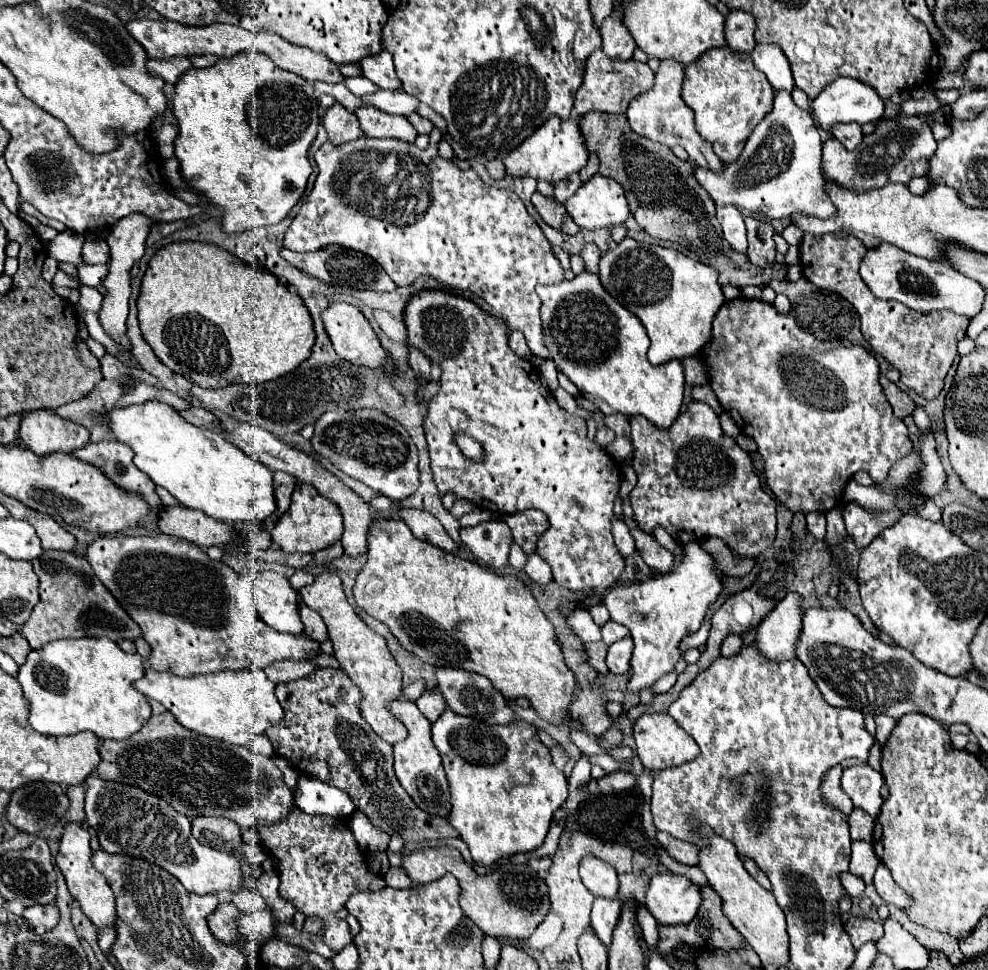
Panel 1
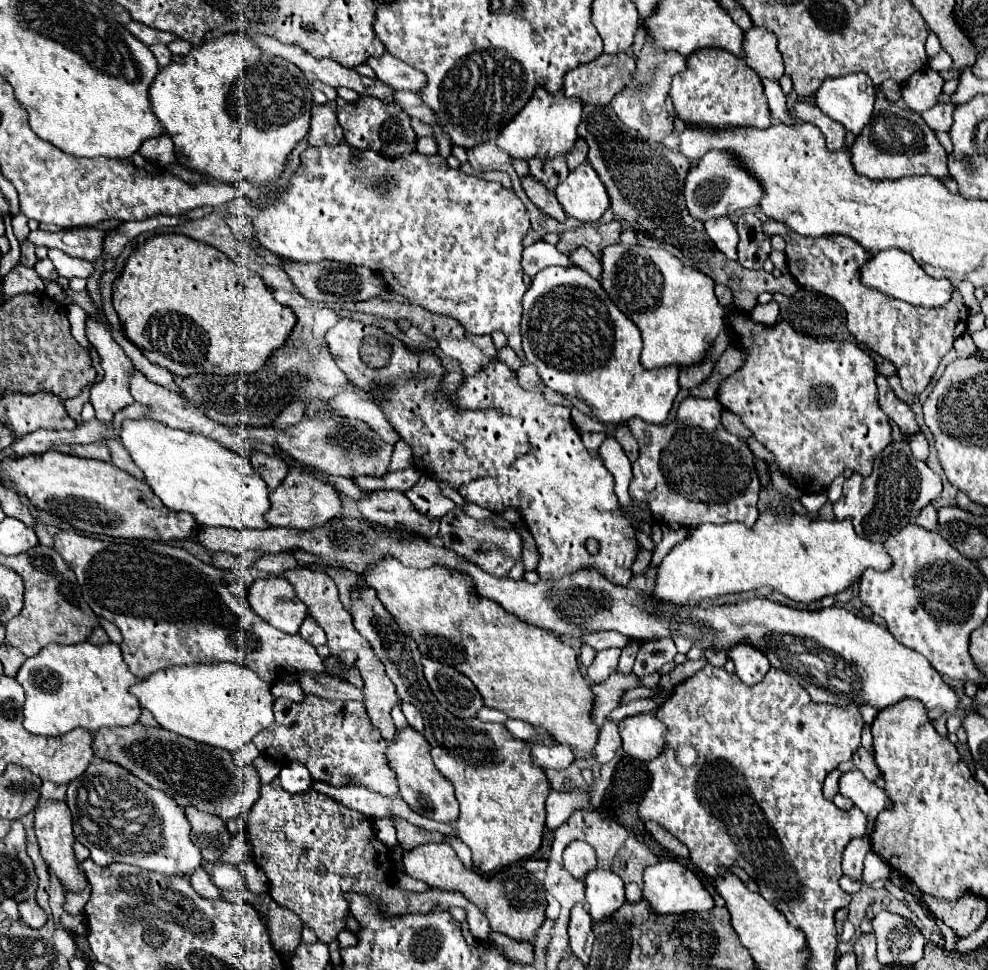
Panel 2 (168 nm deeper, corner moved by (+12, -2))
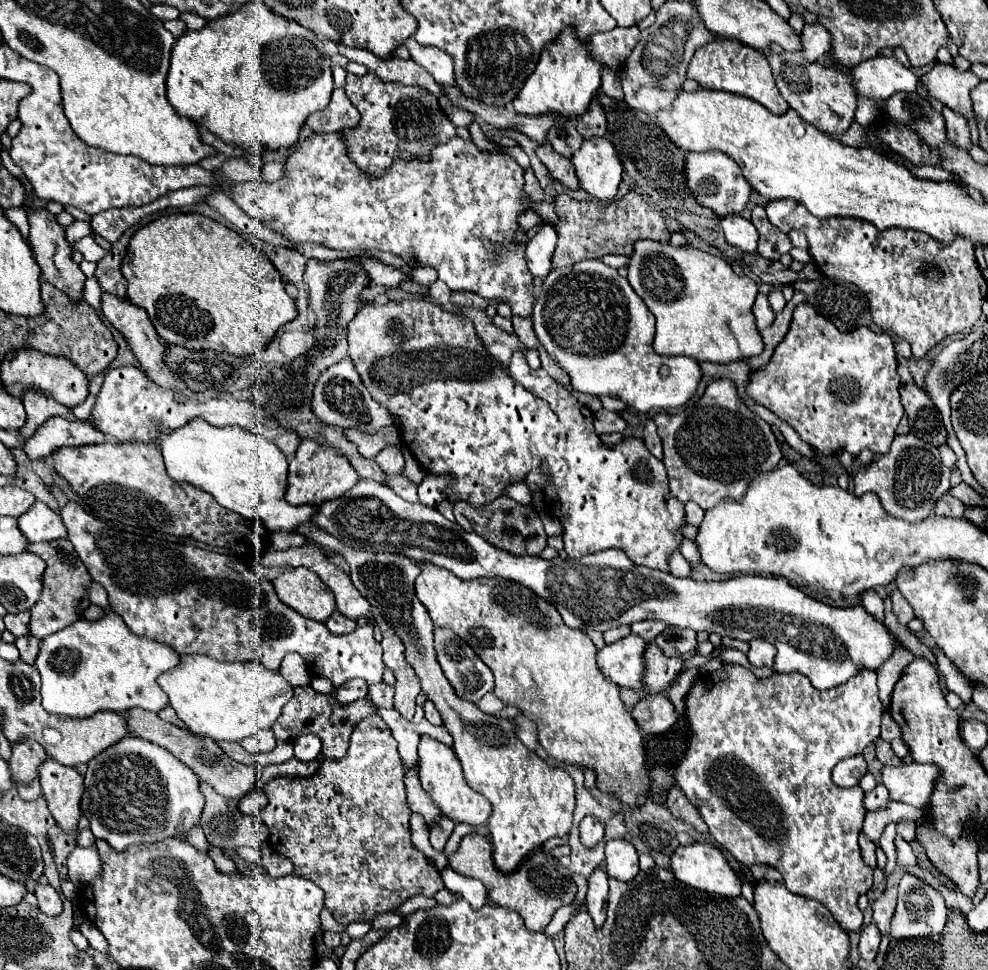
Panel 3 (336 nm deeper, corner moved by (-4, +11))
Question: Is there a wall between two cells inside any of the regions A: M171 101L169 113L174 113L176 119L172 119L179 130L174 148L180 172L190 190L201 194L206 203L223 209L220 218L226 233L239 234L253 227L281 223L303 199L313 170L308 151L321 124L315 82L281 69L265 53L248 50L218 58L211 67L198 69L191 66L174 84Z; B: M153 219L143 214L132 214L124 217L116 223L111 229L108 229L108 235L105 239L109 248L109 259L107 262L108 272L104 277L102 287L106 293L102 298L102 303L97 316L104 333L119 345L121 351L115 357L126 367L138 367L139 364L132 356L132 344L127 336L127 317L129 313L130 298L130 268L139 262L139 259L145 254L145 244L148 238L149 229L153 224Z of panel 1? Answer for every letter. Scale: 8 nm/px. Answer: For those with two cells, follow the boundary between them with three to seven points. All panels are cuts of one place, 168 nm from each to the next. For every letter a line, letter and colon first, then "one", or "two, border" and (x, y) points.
A: one
B: one

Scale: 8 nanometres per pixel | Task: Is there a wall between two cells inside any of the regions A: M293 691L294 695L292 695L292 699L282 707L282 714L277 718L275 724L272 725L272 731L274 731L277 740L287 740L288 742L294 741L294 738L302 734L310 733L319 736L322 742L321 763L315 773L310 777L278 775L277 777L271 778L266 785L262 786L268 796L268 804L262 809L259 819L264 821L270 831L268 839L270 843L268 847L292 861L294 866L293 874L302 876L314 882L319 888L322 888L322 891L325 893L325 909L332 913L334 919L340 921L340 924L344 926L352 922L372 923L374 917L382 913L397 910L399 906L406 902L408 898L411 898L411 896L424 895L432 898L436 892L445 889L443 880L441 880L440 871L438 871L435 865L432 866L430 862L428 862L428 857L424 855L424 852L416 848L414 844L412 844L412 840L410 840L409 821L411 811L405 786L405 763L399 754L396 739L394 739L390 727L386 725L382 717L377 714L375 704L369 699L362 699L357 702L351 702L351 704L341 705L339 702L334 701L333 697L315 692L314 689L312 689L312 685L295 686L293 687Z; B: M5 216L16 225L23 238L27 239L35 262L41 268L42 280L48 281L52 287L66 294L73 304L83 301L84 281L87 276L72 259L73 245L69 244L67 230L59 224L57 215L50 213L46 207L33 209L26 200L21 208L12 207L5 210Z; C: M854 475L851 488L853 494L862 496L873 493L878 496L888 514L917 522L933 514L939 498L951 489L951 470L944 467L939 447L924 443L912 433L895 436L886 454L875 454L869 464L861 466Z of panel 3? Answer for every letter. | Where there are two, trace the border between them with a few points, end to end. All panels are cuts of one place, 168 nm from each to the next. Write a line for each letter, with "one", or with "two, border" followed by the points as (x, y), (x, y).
A: two, border (376, 713), (366, 715), (353, 728), (342, 757), (321, 758)
B: two, border (23, 207), (28, 224), (27, 238)
C: one

